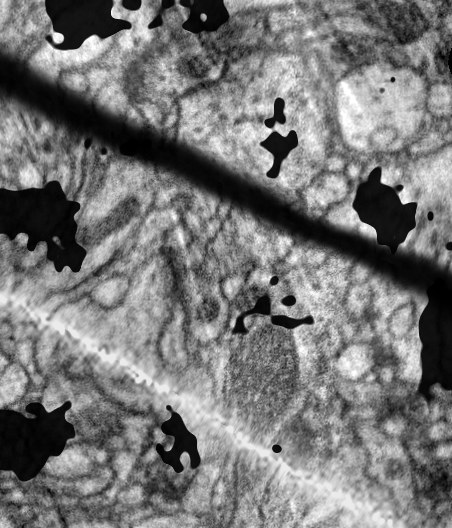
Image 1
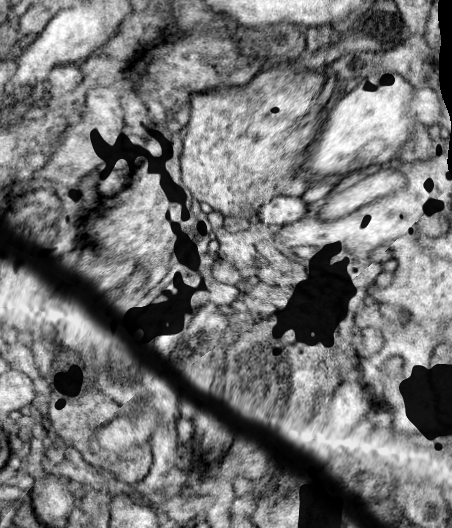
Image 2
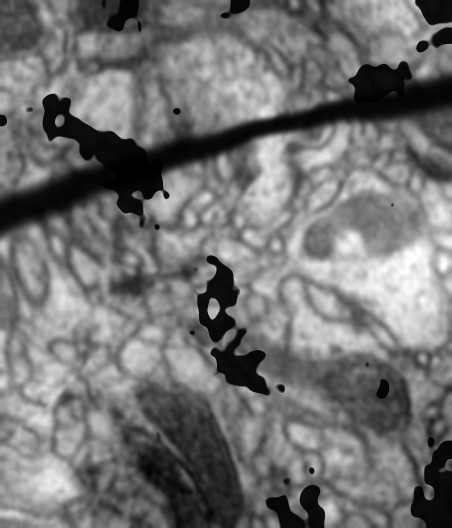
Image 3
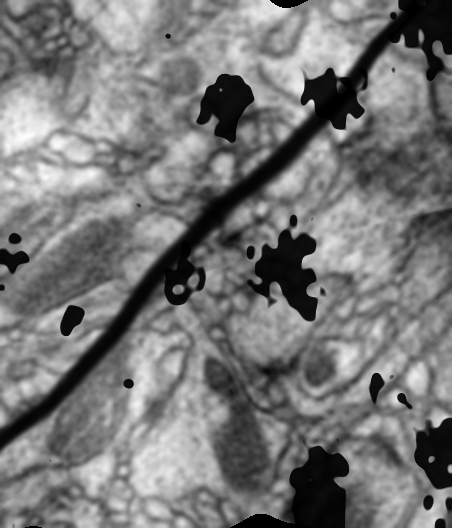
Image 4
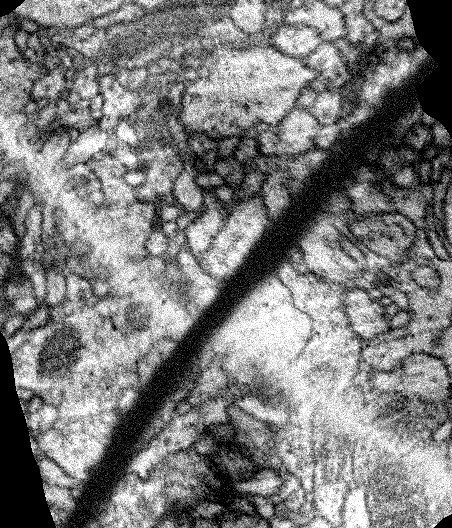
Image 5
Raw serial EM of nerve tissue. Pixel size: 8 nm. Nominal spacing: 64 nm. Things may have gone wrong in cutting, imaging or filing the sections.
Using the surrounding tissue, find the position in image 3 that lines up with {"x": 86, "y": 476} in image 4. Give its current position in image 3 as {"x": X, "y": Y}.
{"x": 422, "y": 398}

